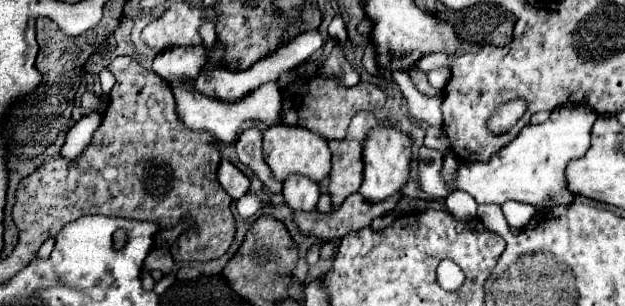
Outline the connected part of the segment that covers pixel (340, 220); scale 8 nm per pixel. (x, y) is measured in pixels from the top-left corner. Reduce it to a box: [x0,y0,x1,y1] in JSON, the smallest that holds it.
[292,192,402,240]

